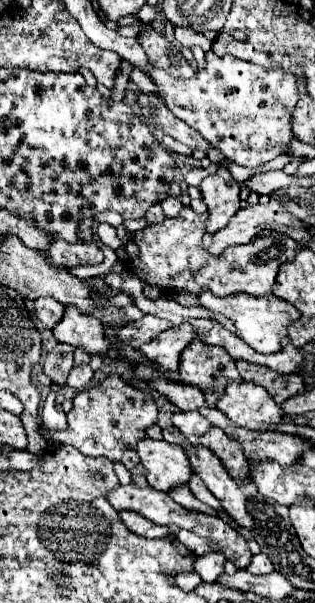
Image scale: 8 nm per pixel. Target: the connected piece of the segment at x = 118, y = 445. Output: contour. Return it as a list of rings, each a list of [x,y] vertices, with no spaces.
[[[108,376],[98,386],[78,392],[72,402],[74,408],[68,412],[68,428],[54,434],[58,442],[70,444],[86,456],[104,456],[112,462],[120,462],[128,470],[140,464],[136,444],[146,438],[146,428],[156,424],[158,418],[156,402],[148,392],[132,388],[118,376]]]

